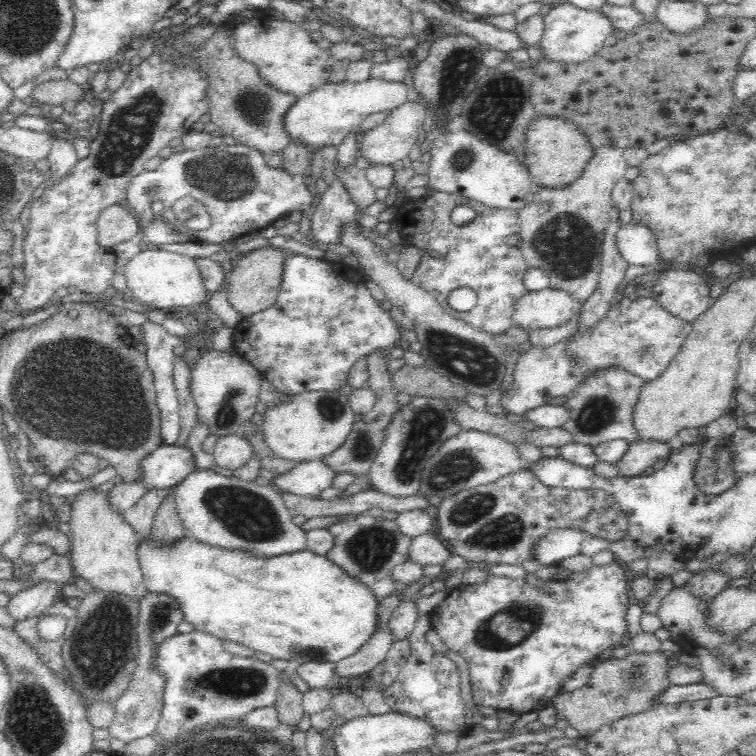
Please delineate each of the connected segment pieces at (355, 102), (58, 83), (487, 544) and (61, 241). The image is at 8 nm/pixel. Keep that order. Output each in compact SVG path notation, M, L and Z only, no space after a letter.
M370 77L361 81L328 81L316 90L303 94L286 117L286 126L292 142L308 147L336 146L341 138L359 128L365 116L389 111L406 102L408 86L403 80L390 80L384 77Z
M69 78L65 80L42 80L33 86L30 100L60 105L64 100L80 100L84 89L85 87L74 83Z
M530 469L497 478L495 481L473 486L452 494L438 503L439 534L452 544L453 553L458 553L474 562L494 562L520 565L527 560L527 552L533 539L556 527L586 529L591 538L602 537L616 540L627 529L624 511L613 497L602 490L573 490L546 486Z
M156 54L132 67L124 86L102 106L101 125L98 135L90 143L90 156L79 160L68 174L45 183L32 200L28 224L23 230L24 287L22 294L14 298L17 313L27 314L40 309L43 304L55 299L54 292L60 287L75 286L82 292L101 294L111 286L115 254L110 247L98 242L96 222L100 211L116 203L126 204L128 180L143 172L145 162L169 146L170 140L182 137L191 128L199 126L198 120L206 112L205 77L197 69L190 66L173 68Z

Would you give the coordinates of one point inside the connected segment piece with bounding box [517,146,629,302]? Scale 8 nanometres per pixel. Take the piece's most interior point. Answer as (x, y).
(562, 230)

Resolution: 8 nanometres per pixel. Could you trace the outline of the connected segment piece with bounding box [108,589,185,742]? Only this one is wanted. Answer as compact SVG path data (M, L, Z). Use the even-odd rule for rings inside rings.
M146 589L139 598L140 614L137 624L136 668L128 679L126 688L115 698L115 715L108 726L111 736L122 741L151 735L157 731L164 708L164 690L168 673L160 669L160 650L177 636L178 624L184 622L184 611L178 598L168 592L152 592Z

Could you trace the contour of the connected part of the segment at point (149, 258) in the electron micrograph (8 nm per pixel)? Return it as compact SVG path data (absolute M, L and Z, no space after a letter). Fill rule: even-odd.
M162 249L143 250L126 264L125 273L127 290L134 300L155 310L173 306L202 309L208 300L208 289L199 262L184 254Z

